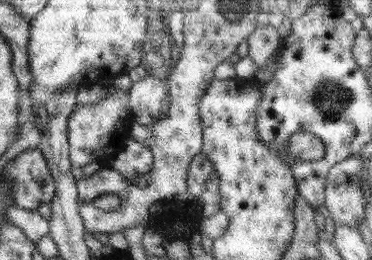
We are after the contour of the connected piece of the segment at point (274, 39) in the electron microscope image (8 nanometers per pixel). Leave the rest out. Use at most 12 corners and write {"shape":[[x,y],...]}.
{"shape":[[258,23],[247,42],[248,57],[266,69],[282,39],[276,27]]}

